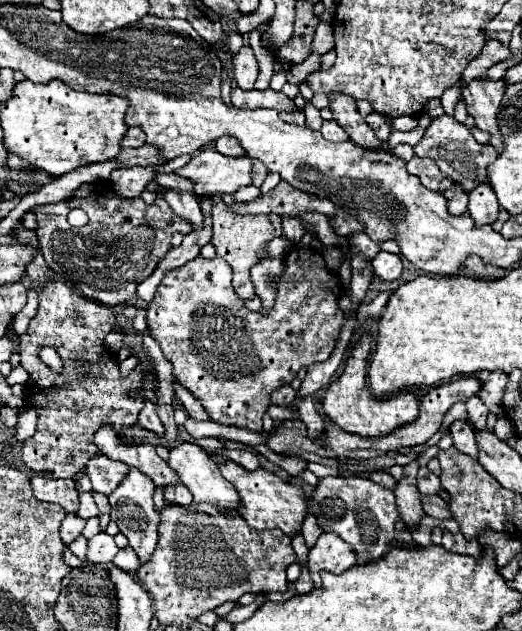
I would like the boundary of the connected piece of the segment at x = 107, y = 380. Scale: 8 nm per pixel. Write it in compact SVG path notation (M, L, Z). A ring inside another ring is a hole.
M47 281L45 285L39 287L39 311L31 319L27 331L19 337L21 349L23 349L21 365L31 375L31 387L27 385L27 395L23 397L25 409L29 409L29 407L37 409L37 417L39 417L35 435L23 443L23 451L21 451L21 459L31 471L45 473L47 477L57 477L57 479L75 477L77 473L81 473L85 469L85 465L91 457L101 455L101 451L97 451L97 447L91 439L99 431L99 427L111 425L117 431L117 435L121 435L123 429L135 425L137 415L143 409L145 397L131 397L131 395L135 391L143 389L143 373L147 369L143 365L137 365L129 377L121 377L117 357L111 355L105 347L105 337L113 331L113 325L117 319L117 313L111 309L113 307L105 307L103 303L97 303L93 299L85 299L85 297L77 295L71 287L67 287L61 281ZM45 345L55 347L55 351L59 353L59 357L63 361L61 373L55 373L39 359L39 349Z

